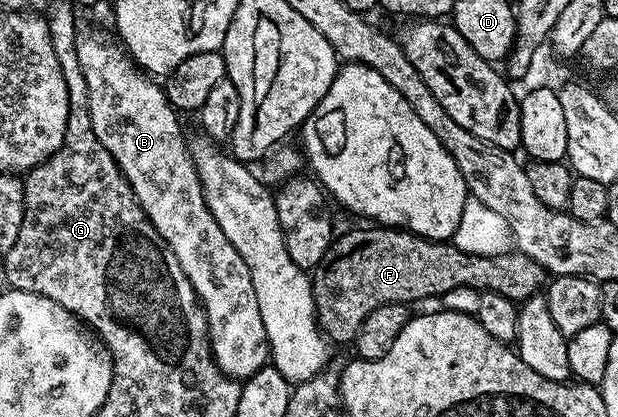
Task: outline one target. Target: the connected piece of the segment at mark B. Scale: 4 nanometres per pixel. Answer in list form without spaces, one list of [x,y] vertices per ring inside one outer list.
[[[83,29],[80,30],[79,36],[77,37],[77,61],[81,61],[81,73],[85,73],[85,85],[87,86],[87,96],[89,97],[89,105],[87,108],[89,109],[89,117],[93,121],[93,133],[97,133],[97,141],[101,141],[101,145],[105,145],[105,149],[109,149],[113,161],[117,161],[121,173],[129,181],[136,201],[139,202],[141,209],[149,217],[153,229],[157,229],[157,233],[161,233],[161,237],[169,245],[169,249],[173,249],[173,253],[177,257],[177,261],[181,265],[185,277],[189,277],[189,281],[195,290],[195,296],[199,298],[199,302],[203,305],[203,312],[207,314],[207,332],[211,338],[211,352],[215,358],[215,364],[219,366],[230,379],[246,381],[250,375],[257,373],[263,367],[268,366],[269,363],[267,334],[265,333],[265,325],[261,321],[261,309],[257,309],[257,297],[253,293],[253,281],[249,273],[249,265],[245,265],[241,253],[237,253],[237,249],[233,249],[233,245],[229,245],[229,237],[225,237],[225,233],[221,233],[221,225],[217,225],[217,221],[205,201],[203,190],[197,177],[197,169],[191,160],[188,140],[186,138],[183,140],[183,131],[179,128],[178,121],[175,120],[175,118],[177,118],[177,112],[169,100],[167,100],[166,90],[164,90],[160,84],[158,87],[158,85],[155,84],[158,82],[156,82],[154,78],[144,74],[144,72],[128,58],[124,48],[120,46],[118,42],[115,43],[110,43],[99,31],[86,31],[86,29]]]

